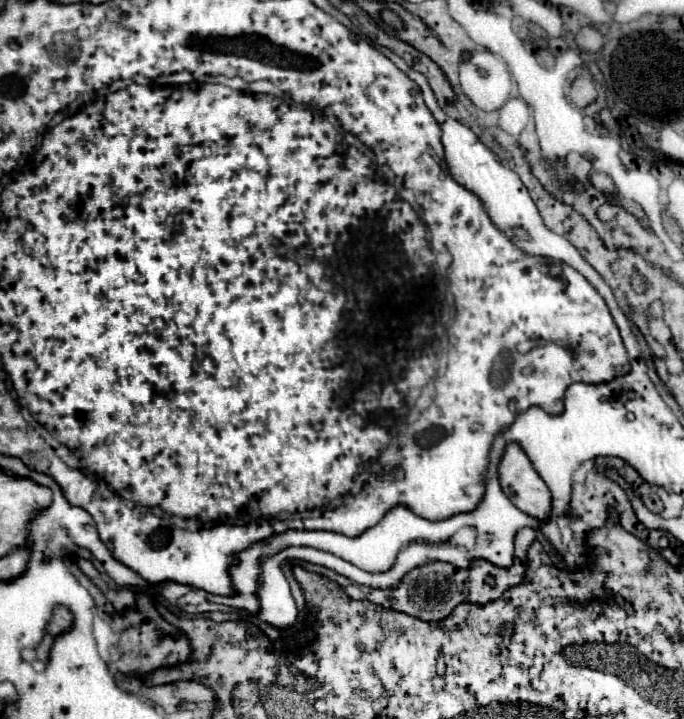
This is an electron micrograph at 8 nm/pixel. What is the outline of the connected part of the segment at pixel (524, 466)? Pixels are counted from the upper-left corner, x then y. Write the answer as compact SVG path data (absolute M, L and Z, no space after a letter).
M518 444L506 446L498 472L504 494L512 500L512 504L516 504L516 508L524 514L546 522L552 510L552 494Z

